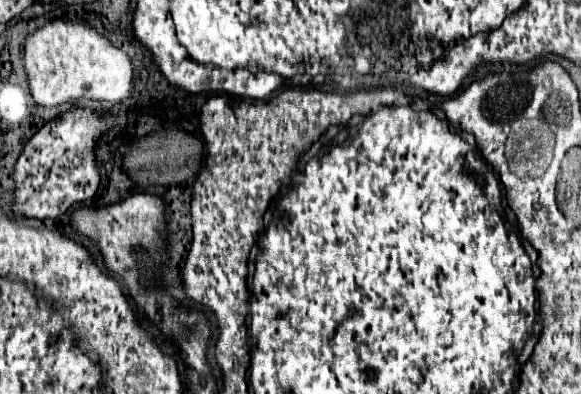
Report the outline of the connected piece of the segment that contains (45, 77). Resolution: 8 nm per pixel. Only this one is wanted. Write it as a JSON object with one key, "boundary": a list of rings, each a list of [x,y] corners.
{"boundary":[[[51,20],[27,38],[25,50],[27,54],[23,62],[29,76],[31,94],[39,106],[75,106],[79,98],[117,104],[131,96],[133,66],[129,56],[85,24]]]}

